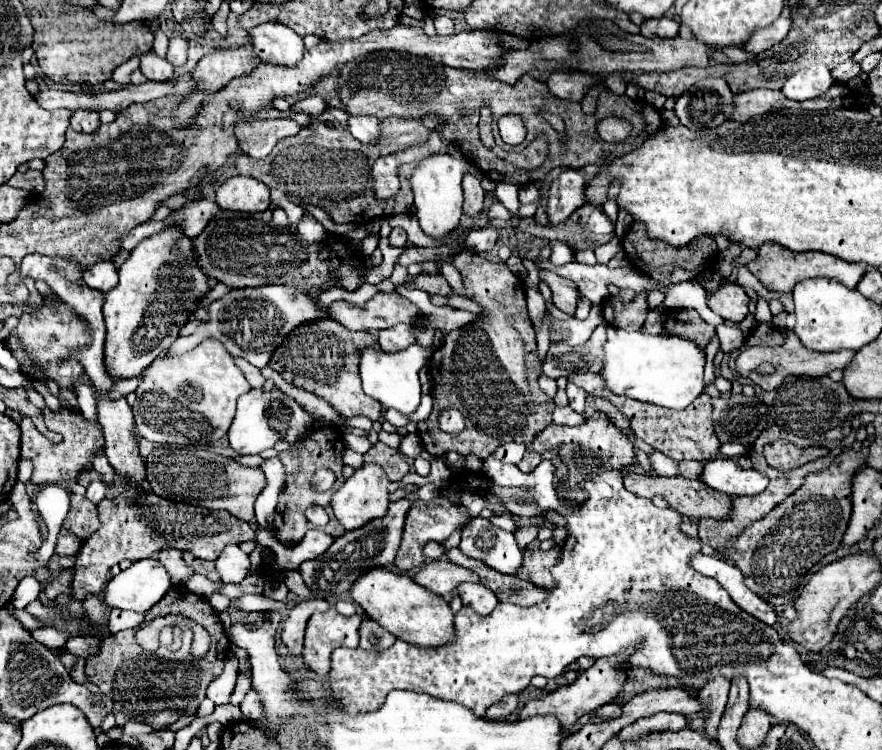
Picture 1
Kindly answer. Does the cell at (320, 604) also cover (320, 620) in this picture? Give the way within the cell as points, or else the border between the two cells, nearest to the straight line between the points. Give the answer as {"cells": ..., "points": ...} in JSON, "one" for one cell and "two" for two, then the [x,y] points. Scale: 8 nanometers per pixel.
{"cells":"two","points":[[302,656],[304,634],[311,615],[315,611],[326,611],[330,609],[330,606]]}

